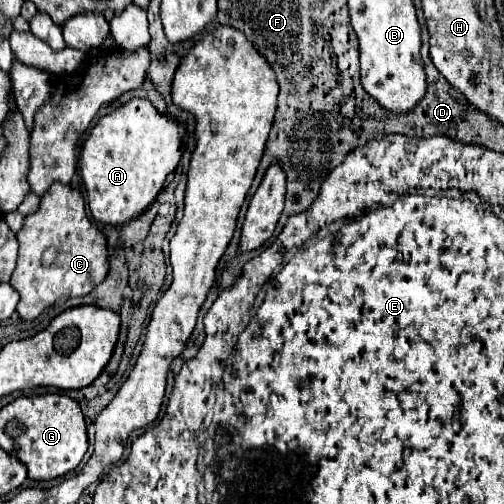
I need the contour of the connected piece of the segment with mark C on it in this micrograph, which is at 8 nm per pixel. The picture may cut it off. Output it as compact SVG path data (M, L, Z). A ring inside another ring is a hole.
M53 184L49 194L41 198L41 206L35 214L25 218L23 228L17 234L19 258L11 276L11 286L19 292L21 300L17 312L23 320L35 320L43 310L57 300L77 298L89 294L107 276L107 244L105 236L89 222L85 212L85 200L79 188ZM47 248L55 248L59 254L51 266L43 266L41 258Z

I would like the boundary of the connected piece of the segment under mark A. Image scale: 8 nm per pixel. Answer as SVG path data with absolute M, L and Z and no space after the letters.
M133 98L103 116L81 146L81 178L91 216L97 222L121 226L139 218L163 190L167 176L181 160L183 126L159 114L149 100Z

